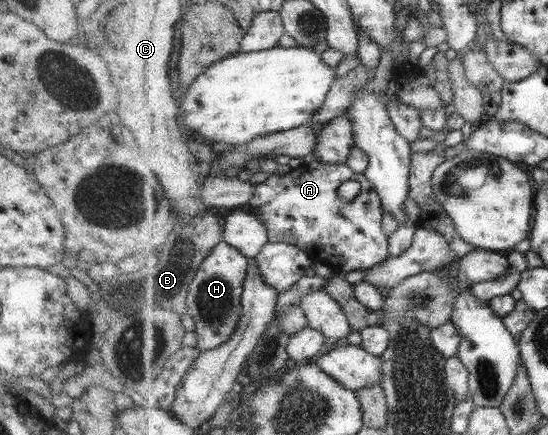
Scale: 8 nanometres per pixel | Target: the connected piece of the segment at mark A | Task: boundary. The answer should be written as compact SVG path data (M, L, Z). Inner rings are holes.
M316 159L296 162L288 173L271 175L266 181L256 184L254 198L246 209L262 215L269 232L269 242L295 244L314 262L328 266L333 273L344 276L352 271L367 271L391 258L389 236L383 227L385 211L382 209L382 196L365 173L354 171L347 163L324 163ZM348 180L360 181L362 185L362 192L350 202L338 196L340 185Z

